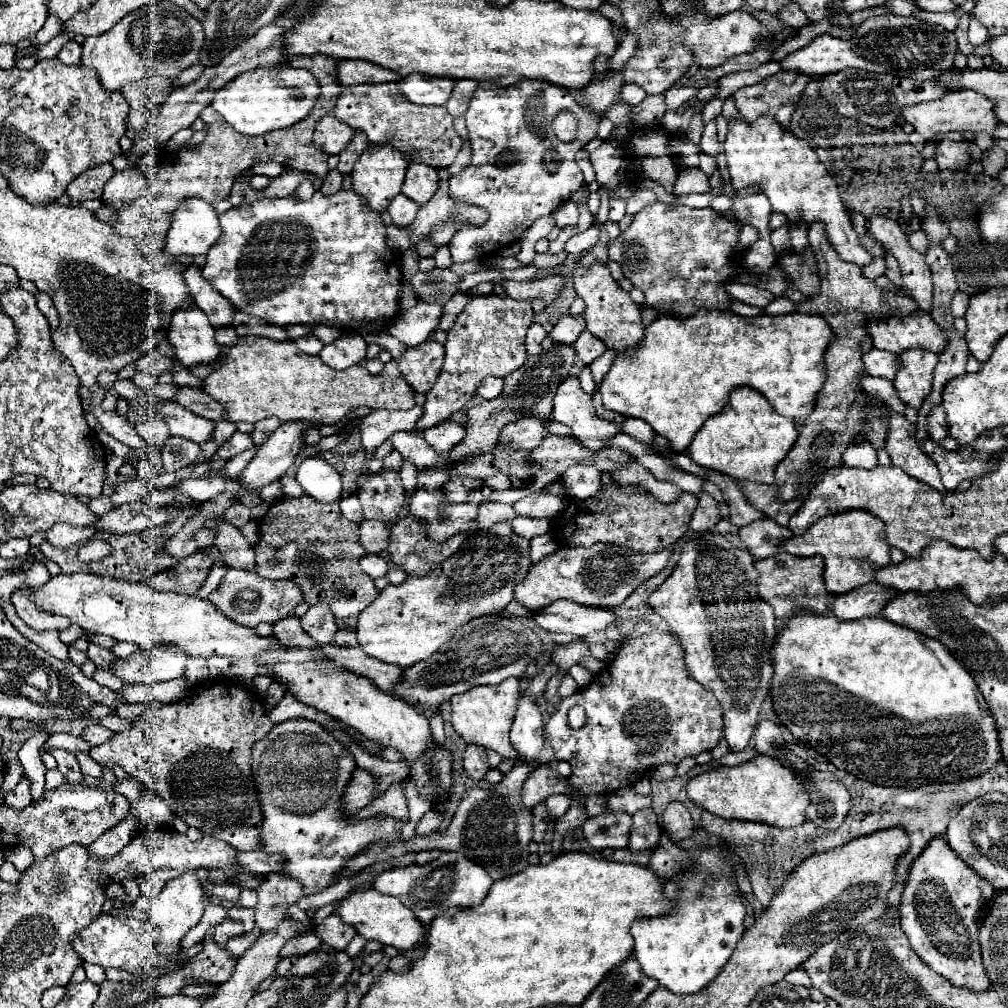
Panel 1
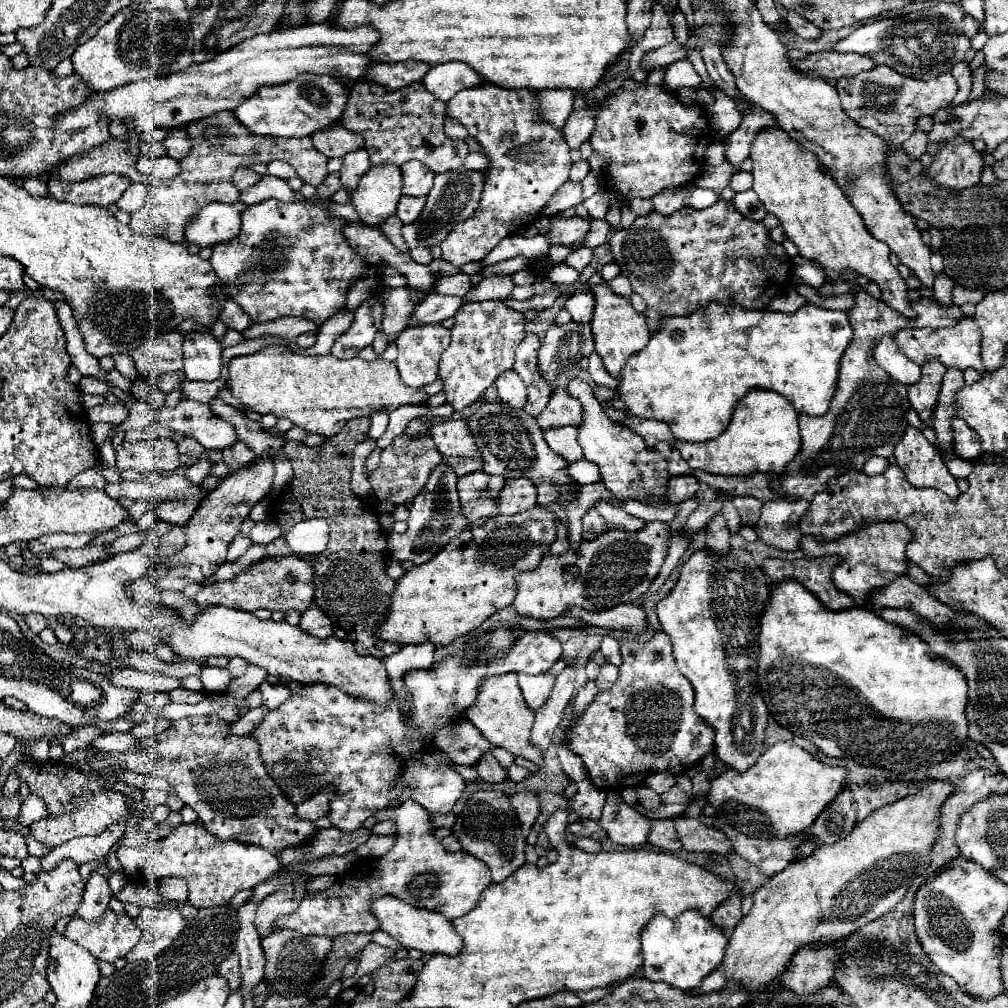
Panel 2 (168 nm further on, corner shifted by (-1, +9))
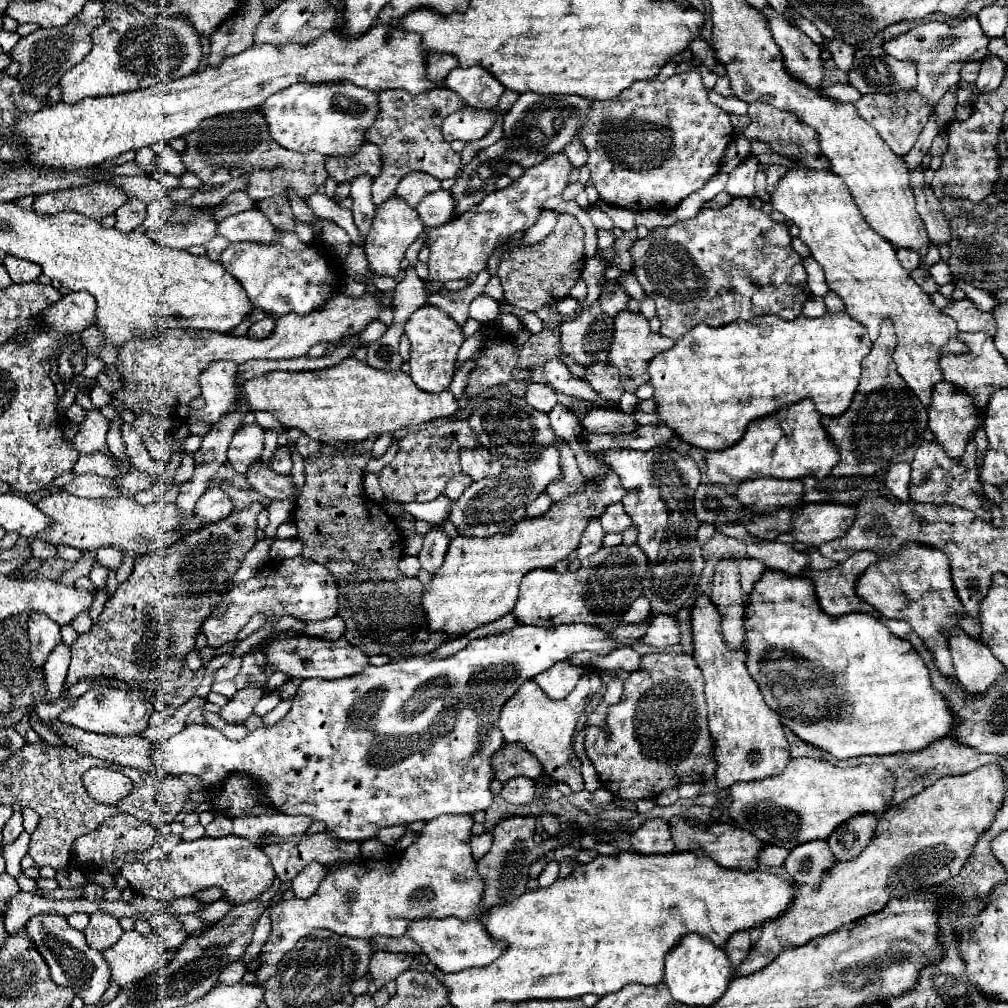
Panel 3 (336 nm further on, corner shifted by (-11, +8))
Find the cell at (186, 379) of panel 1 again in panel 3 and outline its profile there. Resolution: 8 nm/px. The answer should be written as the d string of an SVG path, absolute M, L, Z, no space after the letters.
M265 411L255 412L257 423L265 429L274 430L276 433L280 434L283 427L281 423L270 413Z

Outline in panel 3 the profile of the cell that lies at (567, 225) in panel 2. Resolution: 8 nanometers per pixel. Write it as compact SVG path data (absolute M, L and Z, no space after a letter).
M560 214L556 228L548 234L546 240L534 246L520 246L502 256L498 276L504 288L504 298L524 308L526 312L534 312L542 304L558 302L560 298L570 294L570 288L582 274L584 264L584 228L578 224L576 216Z

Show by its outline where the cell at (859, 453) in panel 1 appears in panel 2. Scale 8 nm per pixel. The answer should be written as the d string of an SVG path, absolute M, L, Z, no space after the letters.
M870 457L868 461L866 461L866 465L864 465L864 473L866 475L878 475L878 473L882 473L882 471L886 471L888 469L888 459L882 459L882 457Z

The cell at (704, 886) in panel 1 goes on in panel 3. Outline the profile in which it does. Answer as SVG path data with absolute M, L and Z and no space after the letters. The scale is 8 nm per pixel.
M688 932L666 954L664 982L670 988L674 1000L688 1004L688 1006L710 1006L726 992L732 980L730 968L732 964L724 948L714 946L706 936L700 936L698 932Z

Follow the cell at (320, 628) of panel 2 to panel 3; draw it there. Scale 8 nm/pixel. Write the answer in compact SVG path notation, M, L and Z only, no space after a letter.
M332 616L332 618L322 620L322 622L308 622L304 632L310 636L322 636L328 640L338 640L340 636L344 636L344 624L342 624L340 616Z

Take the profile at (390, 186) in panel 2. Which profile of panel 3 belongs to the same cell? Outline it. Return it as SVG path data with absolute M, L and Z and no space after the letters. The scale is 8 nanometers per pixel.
M390 196L386 202L382 202L376 208L370 232L366 236L366 258L370 264L370 270L380 276L398 276L400 274L400 260L404 258L406 248L418 238L418 234L424 230L424 224L418 220L418 212L406 204L404 198L400 196Z

